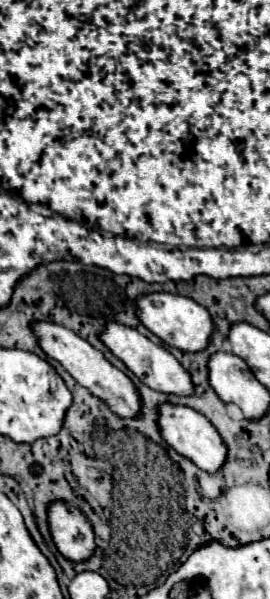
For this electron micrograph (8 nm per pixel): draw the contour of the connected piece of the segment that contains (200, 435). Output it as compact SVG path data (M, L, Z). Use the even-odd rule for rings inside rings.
M164 403L160 407L160 421L158 423L160 423L160 431L162 431L162 437L166 439L166 443L170 447L174 447L180 455L194 461L200 469L204 469L208 473L216 473L226 463L228 445L224 445L220 433L216 431L216 427L202 413L198 413L198 411L190 409L190 407Z

